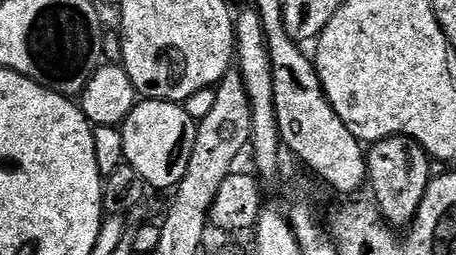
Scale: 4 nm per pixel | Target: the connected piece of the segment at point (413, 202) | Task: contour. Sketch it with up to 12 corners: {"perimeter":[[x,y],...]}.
{"perimeter":[[412,138],[367,147],[381,218],[411,227],[434,177]]}

